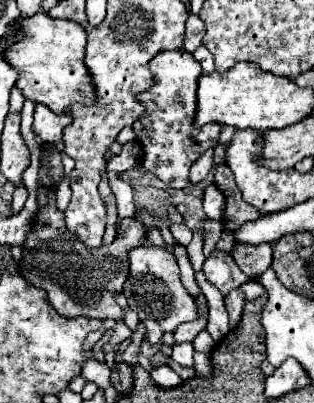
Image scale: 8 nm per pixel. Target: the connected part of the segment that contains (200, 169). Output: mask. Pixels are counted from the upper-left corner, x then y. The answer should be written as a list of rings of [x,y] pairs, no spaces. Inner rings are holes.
[[[210,148],[210,150],[204,152],[204,154],[196,160],[196,164],[192,166],[192,170],[190,170],[190,184],[200,184],[200,182],[206,178],[206,174],[210,172],[212,166],[214,166],[214,150]]]

